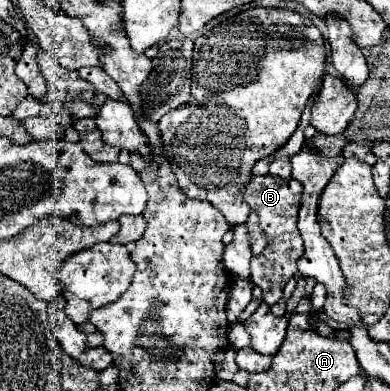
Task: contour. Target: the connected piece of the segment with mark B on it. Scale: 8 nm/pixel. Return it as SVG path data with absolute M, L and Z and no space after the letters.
M264 175L264 177L252 177L246 191L244 201L250 207L252 213L258 215L262 233L266 235L266 247L264 251L250 261L252 267L252 283L262 289L262 299L268 305L274 305L282 299L284 285L290 281L290 277L296 275L296 261L304 257L304 245L300 231L296 227L298 221L298 209L302 201L302 183L296 179L282 179L278 175Z

